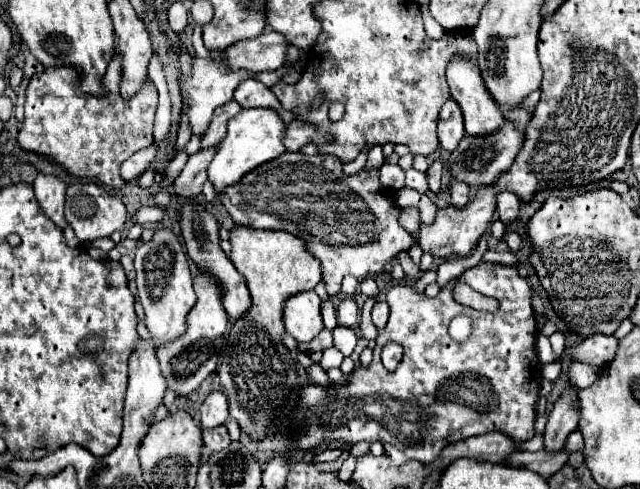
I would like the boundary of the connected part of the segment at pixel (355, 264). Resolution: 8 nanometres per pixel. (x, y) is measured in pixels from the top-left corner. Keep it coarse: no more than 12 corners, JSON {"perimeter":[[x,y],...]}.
{"perimeter":[[282,157],[220,199],[322,261],[330,297],[414,241],[378,171]]}

